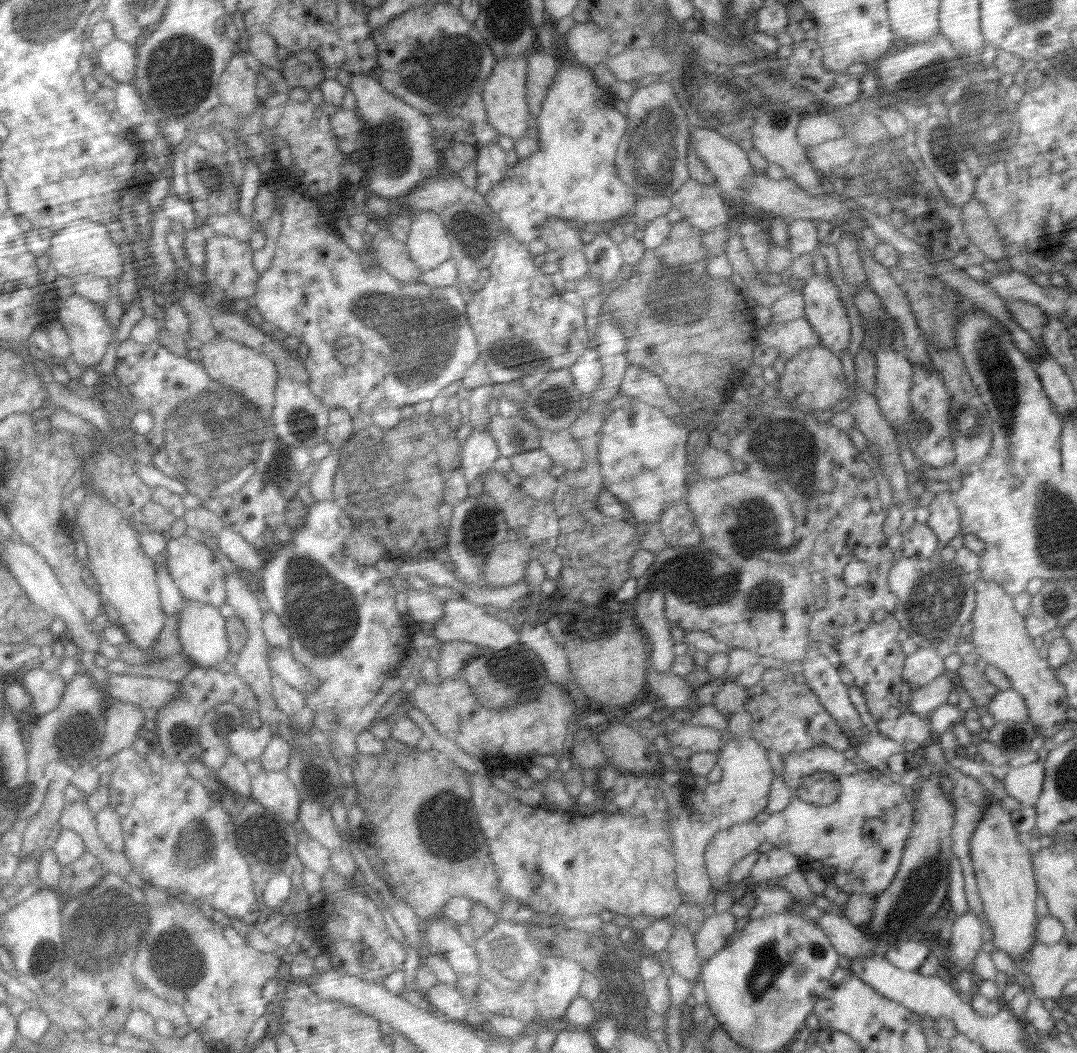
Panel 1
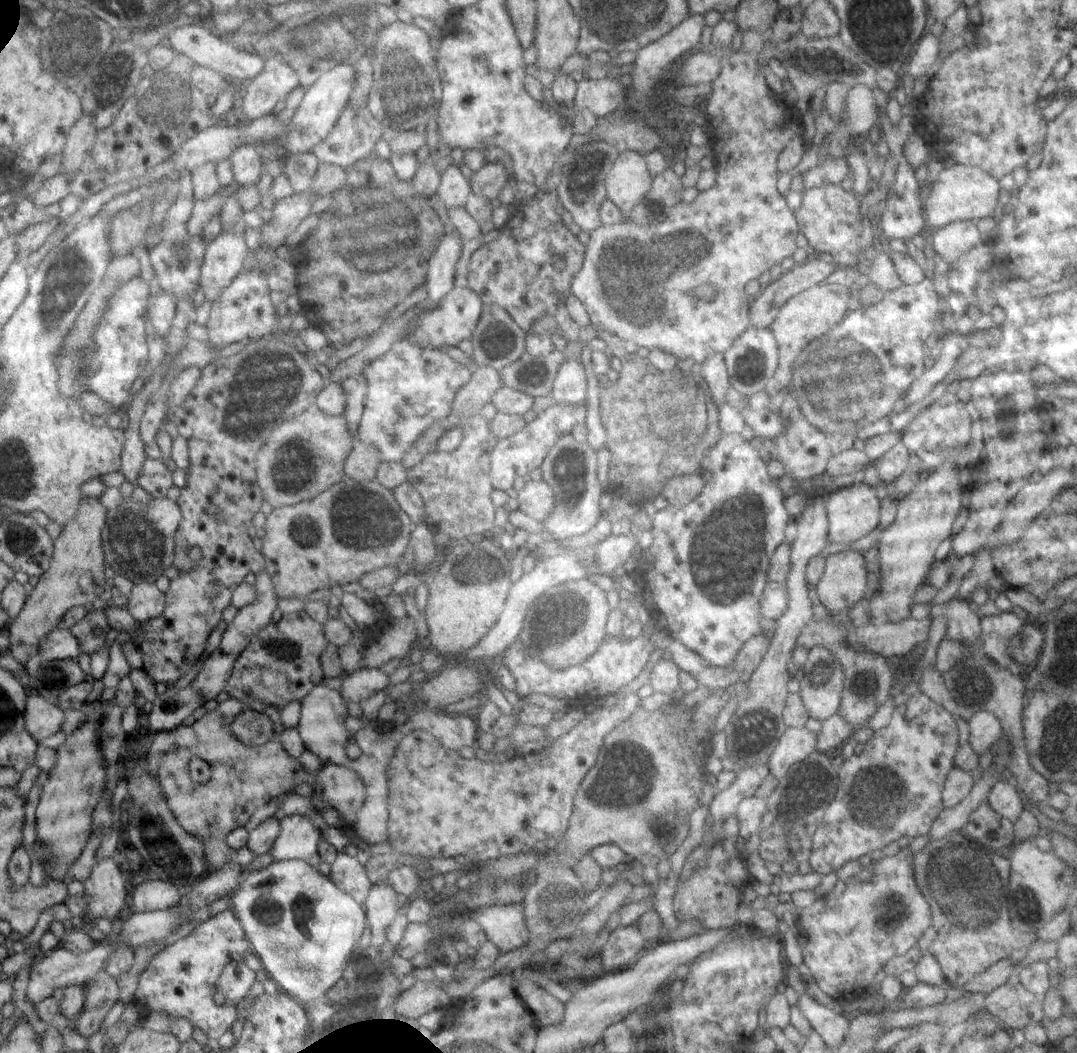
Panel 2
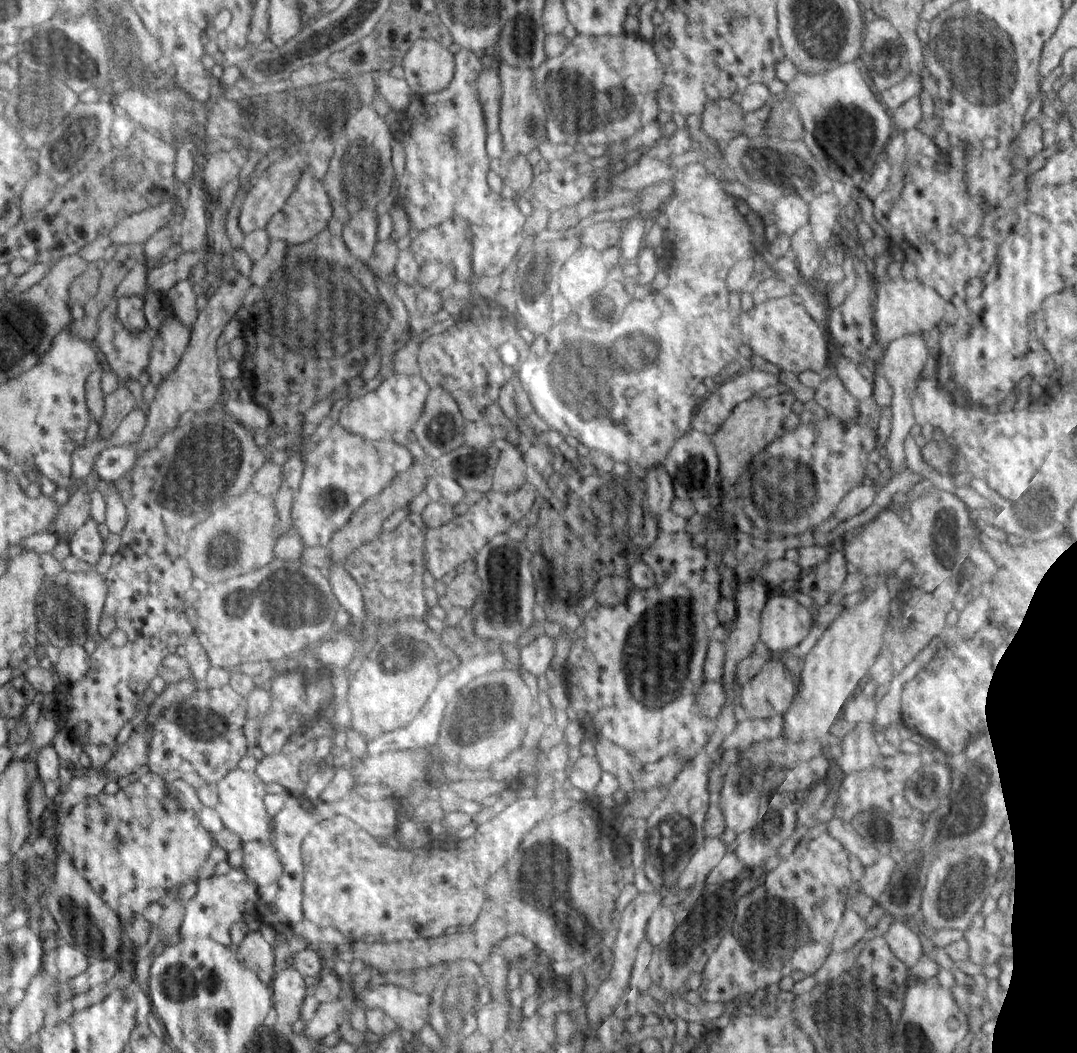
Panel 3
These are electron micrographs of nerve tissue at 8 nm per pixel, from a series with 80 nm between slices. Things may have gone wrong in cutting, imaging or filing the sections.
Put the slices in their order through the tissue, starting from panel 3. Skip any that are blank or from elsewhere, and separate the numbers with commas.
3, 2, 1

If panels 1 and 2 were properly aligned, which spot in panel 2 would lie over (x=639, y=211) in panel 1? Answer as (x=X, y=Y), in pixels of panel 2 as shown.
(x=414, y=145)

